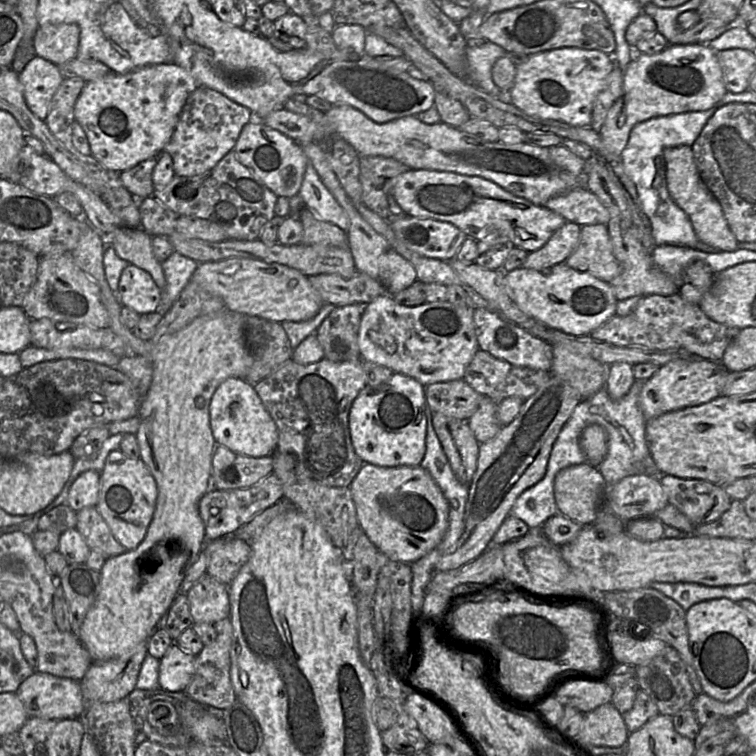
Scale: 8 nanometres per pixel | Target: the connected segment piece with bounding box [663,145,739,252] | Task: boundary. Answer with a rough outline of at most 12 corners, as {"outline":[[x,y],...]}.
{"outline":[[691,146],[663,152],[671,198],[700,242],[734,252],[739,242],[701,178]]}

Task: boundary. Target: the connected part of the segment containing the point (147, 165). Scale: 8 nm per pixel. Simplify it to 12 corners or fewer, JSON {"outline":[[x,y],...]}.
{"outline":[[157,158],[146,159],[119,173],[139,200],[155,190],[152,173]]}

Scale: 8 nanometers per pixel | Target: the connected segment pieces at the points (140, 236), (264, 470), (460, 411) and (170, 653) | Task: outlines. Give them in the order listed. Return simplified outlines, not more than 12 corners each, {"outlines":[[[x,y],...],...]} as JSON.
{"outlines":[[[118,227],[111,235],[117,255],[147,271],[158,288],[166,279],[142,228]],[[217,445],[210,484],[248,488],[272,471],[272,456]],[[464,380],[430,384],[431,414],[461,421],[482,399]],[[174,642],[160,659],[159,686],[185,692],[195,658]]]}

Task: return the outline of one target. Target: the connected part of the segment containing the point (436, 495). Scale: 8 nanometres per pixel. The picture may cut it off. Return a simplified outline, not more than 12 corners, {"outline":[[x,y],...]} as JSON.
{"outline":[[366,463],[349,487],[361,530],[412,564],[449,505],[422,467]]}

